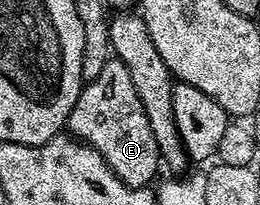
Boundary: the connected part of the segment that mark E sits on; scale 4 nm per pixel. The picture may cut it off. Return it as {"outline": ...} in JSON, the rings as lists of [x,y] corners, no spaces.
{"outline":[[[108,59],[97,77],[84,82],[77,105],[73,105],[73,113],[67,118],[66,130],[80,143],[87,143],[101,153],[105,165],[109,165],[125,185],[151,187],[156,182],[159,167],[161,171],[157,137],[153,137],[153,129],[149,129],[149,117],[145,117],[145,108],[141,106],[141,97],[137,97],[129,69],[125,69],[119,59]]]}

